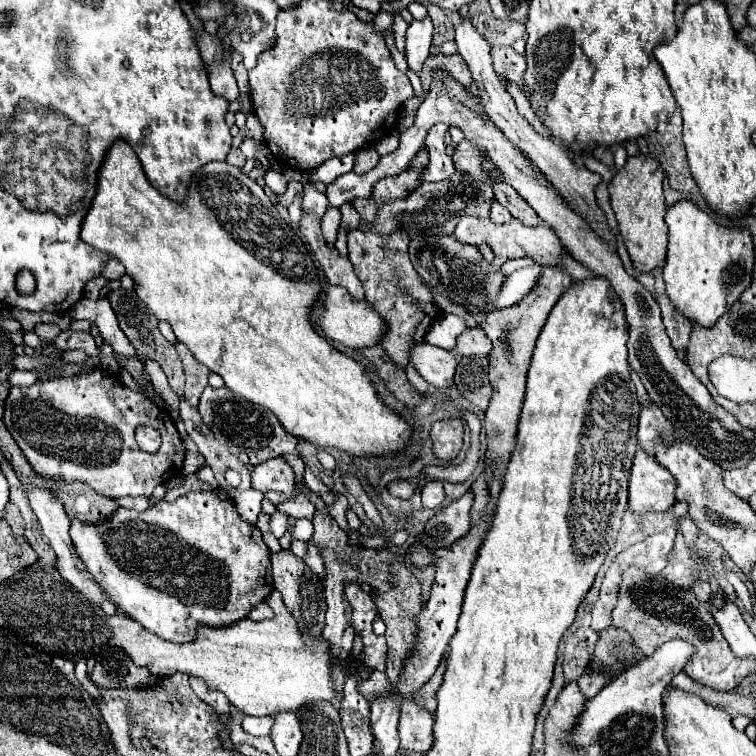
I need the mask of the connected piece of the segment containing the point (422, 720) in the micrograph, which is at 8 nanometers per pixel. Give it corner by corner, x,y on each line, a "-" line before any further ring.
402,700
400,714
400,746
408,752
426,754
434,744
434,716
432,712
420,708
414,700

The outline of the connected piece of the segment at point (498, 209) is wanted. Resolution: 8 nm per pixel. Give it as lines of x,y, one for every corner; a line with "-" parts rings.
492,202
492,210
490,210
490,220
494,224
506,224
512,220
510,212
500,204
500,202

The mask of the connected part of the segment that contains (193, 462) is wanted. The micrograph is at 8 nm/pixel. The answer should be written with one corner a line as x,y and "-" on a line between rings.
186,438
184,444
186,444
186,458
184,458
182,474
186,474
186,476
188,476
188,474
196,474
200,468
206,466
206,460
204,460
204,456
198,452
196,444
192,442
192,438

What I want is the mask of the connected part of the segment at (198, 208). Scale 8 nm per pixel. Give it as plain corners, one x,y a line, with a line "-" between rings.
124,140
114,142
114,146
108,150
104,164
98,172
98,188
96,188
96,198
92,202
92,208
88,210
84,222
82,222
82,232
80,232
82,240
86,244
90,244
92,248
106,252
110,256
114,256
116,260
120,260
126,266
126,274
134,280
134,290
140,296
140,300
152,310
152,314
158,320
166,320
170,322
176,338
180,342
184,342
190,352
194,354
194,358
198,362
202,362
204,366
208,366
208,370
220,374
226,382
226,386
232,392
238,392
240,396
264,406
266,410
270,410
280,424
286,428
286,432
290,432
296,438
302,438
314,446
322,446
322,448
338,448
350,456
360,456
360,458
382,458
386,454
396,454
396,452
404,452
408,442
410,442
410,434
414,432
414,428
406,422
404,416
400,416
398,412
390,410
382,398
378,396
378,392
374,390
366,368
356,362
354,358
350,358
348,354
342,354
340,350
336,350
332,344
328,344
326,338
322,338
312,322
310,322
310,312
318,300
318,296
322,294
322,282
320,282
320,274
318,268
314,264
314,260
310,258
310,252
306,248
306,244
300,240
298,232
294,232
284,218
278,214
278,210
274,208
274,204
268,200
268,196
264,194
264,190
250,180
240,168
230,166
226,162
210,162
204,168
200,168
190,184
188,190
188,200
182,204
172,202
170,198
162,196
154,186
150,186
150,182
144,176
142,164
138,160
138,156
134,154
134,150
130,148
130,144
124,144

